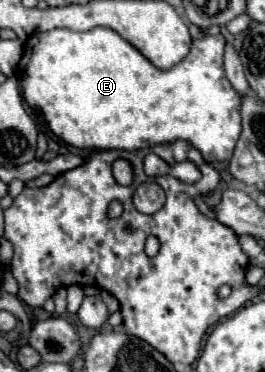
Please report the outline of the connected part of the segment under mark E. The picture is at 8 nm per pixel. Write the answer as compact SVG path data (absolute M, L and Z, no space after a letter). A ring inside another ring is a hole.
M53 28L39 32L25 44L17 74L23 98L33 112L43 116L51 132L63 142L83 150L139 150L163 142L187 140L201 150L207 162L231 160L241 136L241 96L231 88L223 72L225 38L205 36L193 40L191 52L171 70L157 70L137 48L109 28L73 32Z

